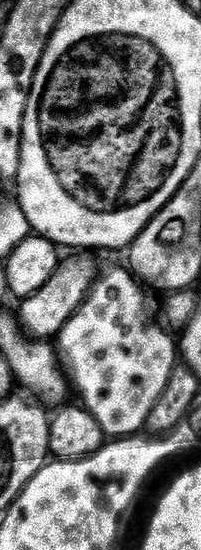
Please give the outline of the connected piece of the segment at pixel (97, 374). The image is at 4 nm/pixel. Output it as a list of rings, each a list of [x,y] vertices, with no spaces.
[[[126,267],[123,268],[111,268],[96,279],[87,293],[87,299],[57,337],[57,352],[62,367],[70,383],[71,380],[75,383],[83,399],[80,400],[82,407],[91,412],[97,422],[101,422],[101,430],[107,438],[131,438],[147,428],[149,414],[153,414],[153,406],[157,406],[161,394],[165,394],[165,386],[169,386],[169,378],[177,367],[176,337],[174,340],[159,325],[159,316],[150,298],[143,293],[144,285]]]

